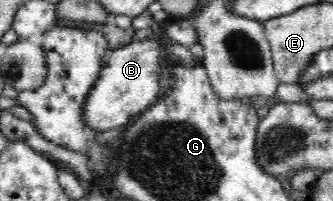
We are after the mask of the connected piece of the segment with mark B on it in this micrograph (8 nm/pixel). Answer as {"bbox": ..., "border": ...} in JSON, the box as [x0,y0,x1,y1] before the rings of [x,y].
{"bbox":[84,40,166,129],"border":[[[164,40],[130,41],[122,48],[110,53],[108,64],[100,72],[98,82],[92,88],[88,100],[84,102],[84,119],[94,129],[108,129],[128,125],[134,118],[130,114],[140,114],[155,103],[160,94],[158,64],[166,56]]]}

